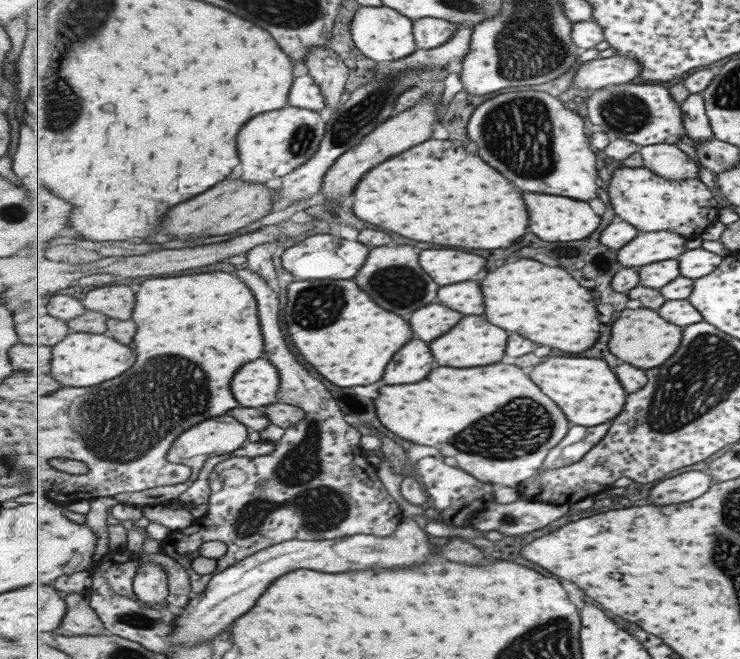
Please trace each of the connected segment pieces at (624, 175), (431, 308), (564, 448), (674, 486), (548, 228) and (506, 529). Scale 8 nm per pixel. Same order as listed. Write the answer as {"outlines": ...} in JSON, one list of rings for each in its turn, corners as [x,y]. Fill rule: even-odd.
{"outlines":[[[[622,166],[613,172],[606,191],[617,216],[632,224],[641,233],[675,231],[685,235],[687,240],[695,241],[719,221],[719,202],[709,190],[709,186],[697,177],[669,180],[645,166]]],[[[429,304],[413,314],[411,326],[421,340],[433,342],[439,336],[447,334],[451,328],[455,328],[455,324],[459,324],[463,318],[463,312],[455,312],[445,304]]],[[[613,420],[591,427],[573,425],[566,439],[550,452],[546,463],[539,471],[547,470],[547,468],[549,470],[563,468],[580,462],[591,449],[606,438],[611,425],[613,425]]],[[[708,470],[686,471],[659,481],[651,488],[646,498],[649,504],[657,504],[657,506],[691,502],[706,495],[713,482],[713,476]]],[[[525,192],[527,206],[531,212],[531,232],[535,232],[539,238],[547,242],[577,242],[585,240],[597,232],[601,226],[601,216],[589,206],[585,200],[571,200],[565,196],[547,196],[547,194],[535,194]]],[[[529,499],[513,504],[495,502],[485,512],[479,512],[470,526],[483,534],[497,530],[513,537],[541,530],[567,514],[571,514],[569,503],[558,505]]]]}

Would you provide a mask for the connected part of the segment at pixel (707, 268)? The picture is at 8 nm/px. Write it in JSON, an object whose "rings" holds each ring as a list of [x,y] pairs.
{"rings":[[[697,244],[689,247],[685,254],[681,254],[678,258],[680,271],[684,277],[693,279],[702,279],[703,276],[710,275],[715,272],[722,263],[724,257],[704,250]]]}

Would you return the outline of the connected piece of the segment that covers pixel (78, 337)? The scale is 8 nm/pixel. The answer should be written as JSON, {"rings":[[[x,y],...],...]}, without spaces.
{"rings":[[[89,332],[69,334],[67,340],[63,340],[55,346],[53,353],[55,360],[52,360],[53,372],[51,372],[51,375],[65,387],[97,386],[101,382],[107,382],[107,380],[113,380],[113,378],[125,374],[137,362],[137,356],[129,346],[117,342],[115,338],[107,338],[103,334]]]}

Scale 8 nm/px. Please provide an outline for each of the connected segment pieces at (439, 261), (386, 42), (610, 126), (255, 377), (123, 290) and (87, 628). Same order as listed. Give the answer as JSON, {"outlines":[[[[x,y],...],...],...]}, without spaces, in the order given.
{"outlines":[[[[445,248],[445,250],[423,250],[421,264],[439,286],[447,286],[455,282],[467,282],[479,276],[481,270],[487,266],[487,258]]],[[[361,6],[351,24],[350,32],[356,48],[376,62],[391,62],[417,54],[418,44],[414,37],[415,20],[388,6]]],[[[623,84],[603,88],[599,91],[591,92],[586,98],[586,104],[587,116],[594,128],[609,134],[612,142],[623,138],[646,147],[654,144],[673,144],[673,142],[679,142],[679,140],[683,140],[685,136],[688,136],[687,129],[685,129],[685,121],[683,121],[682,104],[675,102],[673,94],[667,88],[663,88],[663,86],[658,84]]],[[[255,360],[247,364],[235,378],[235,399],[243,407],[263,408],[279,403],[282,378],[269,360]]],[[[107,285],[87,289],[82,302],[87,310],[99,310],[117,320],[131,320],[137,296],[131,286]]],[[[69,593],[64,596],[67,601],[67,616],[61,626],[54,630],[61,636],[109,635],[110,631],[99,615],[93,610],[90,599],[82,593]]]]}

